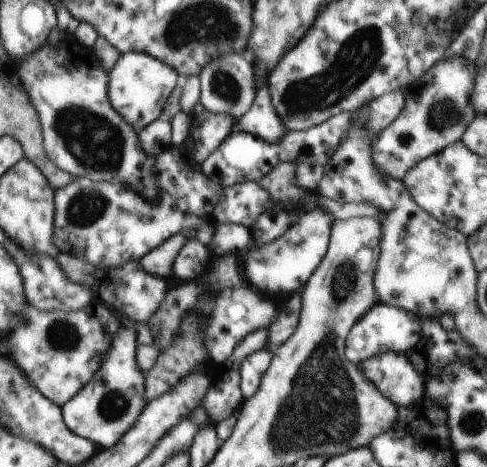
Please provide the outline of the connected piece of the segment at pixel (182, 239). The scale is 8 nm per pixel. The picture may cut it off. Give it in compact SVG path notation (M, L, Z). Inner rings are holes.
M180 233L179 235L172 236L167 243L160 244L154 251L148 252L142 259L137 260L138 264L142 264L143 268L148 273L160 278L167 279L170 274L172 275L174 260L176 256L188 242L189 234Z

